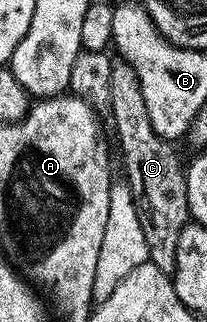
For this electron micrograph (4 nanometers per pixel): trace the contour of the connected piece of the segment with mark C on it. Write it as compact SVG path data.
M122 60L112 61L111 68L113 72L109 76L109 100L111 101L109 117L115 121L115 134L119 137L119 150L123 153L124 164L127 165L125 181L130 186L132 196L135 198L137 216L140 217L141 229L148 245L149 261L171 276L175 273L177 240L189 224L191 212L187 199L185 162L179 159L179 154L175 151L176 147L173 143L157 136L157 132L153 132L153 120L149 120L149 108L145 108L145 96L141 96L141 80L137 80L137 72L133 72L131 65Z

